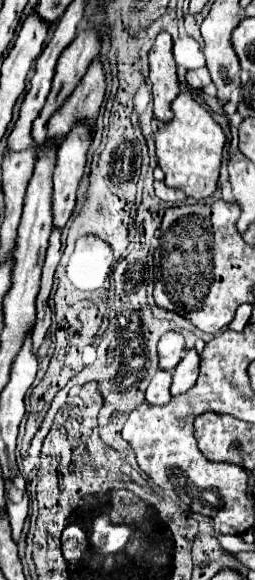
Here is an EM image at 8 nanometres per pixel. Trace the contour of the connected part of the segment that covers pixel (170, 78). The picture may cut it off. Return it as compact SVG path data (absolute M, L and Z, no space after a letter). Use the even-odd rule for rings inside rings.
M161 32L149 50L149 82L155 100L153 114L159 122L167 122L173 118L171 102L181 92L171 50L173 50L173 42L169 32Z

